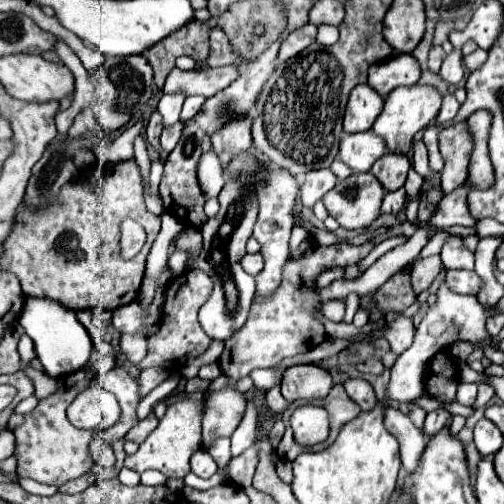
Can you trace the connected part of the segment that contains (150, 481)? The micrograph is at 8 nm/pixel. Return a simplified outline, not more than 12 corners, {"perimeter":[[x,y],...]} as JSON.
{"perimeter":[[146,470],[142,482],[146,486],[166,484],[166,476],[156,470]]}

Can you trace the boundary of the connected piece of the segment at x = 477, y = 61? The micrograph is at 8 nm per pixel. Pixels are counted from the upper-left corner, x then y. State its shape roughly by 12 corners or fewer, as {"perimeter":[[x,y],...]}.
{"perimeter":[[478,48],[464,56],[468,70],[476,70],[486,62],[488,52]]}

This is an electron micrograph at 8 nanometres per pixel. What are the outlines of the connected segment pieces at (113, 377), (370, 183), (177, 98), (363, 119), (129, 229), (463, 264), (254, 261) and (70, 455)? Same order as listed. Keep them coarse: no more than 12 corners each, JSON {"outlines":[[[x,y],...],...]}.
{"outlines":[[[128,370],[104,374],[104,388],[122,408],[118,424],[99,432],[106,442],[138,424],[138,382]],[[352,174],[324,196],[342,228],[364,230],[380,216],[382,184]],[[164,94],[156,110],[164,126],[180,122],[182,94]],[[368,84],[348,98],[344,132],[372,128],[384,98]],[[130,220],[122,224],[122,256],[136,256],[146,232]],[[460,238],[442,248],[442,264],[450,270],[472,270],[474,254]],[[246,254],[242,268],[254,276],[262,266],[262,254]],[[90,366],[58,378],[14,430],[18,476],[62,486],[90,472],[90,430],[66,408]]]}

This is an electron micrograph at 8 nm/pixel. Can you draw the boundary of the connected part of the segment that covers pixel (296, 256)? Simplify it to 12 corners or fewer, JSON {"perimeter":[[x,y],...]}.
{"perimeter":[[308,232],[304,242],[290,250],[292,260],[302,260],[318,250],[318,238]]}

